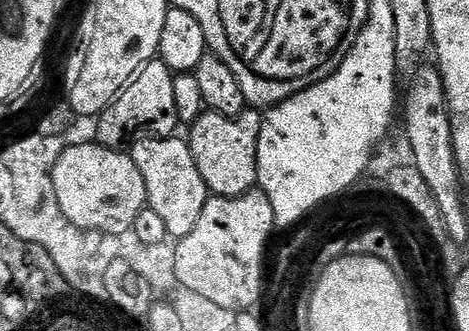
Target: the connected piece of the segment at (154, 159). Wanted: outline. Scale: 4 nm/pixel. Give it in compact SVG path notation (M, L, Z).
M177 135L152 137L131 146L133 162L147 187L147 207L159 214L173 239L191 235L211 196L207 183L203 183L203 175L199 175L199 167L195 167L195 155L191 155L188 140L179 138Z

